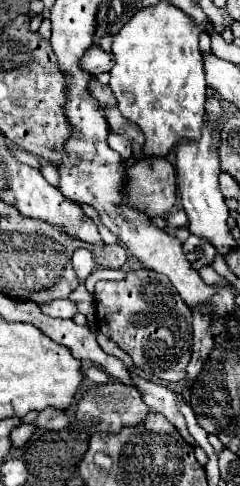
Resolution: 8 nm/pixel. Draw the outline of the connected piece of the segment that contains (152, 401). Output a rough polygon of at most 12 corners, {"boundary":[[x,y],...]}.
{"boundary":[[132,377],[142,401],[164,415],[180,435],[196,445],[176,409],[176,393],[142,377]]}

